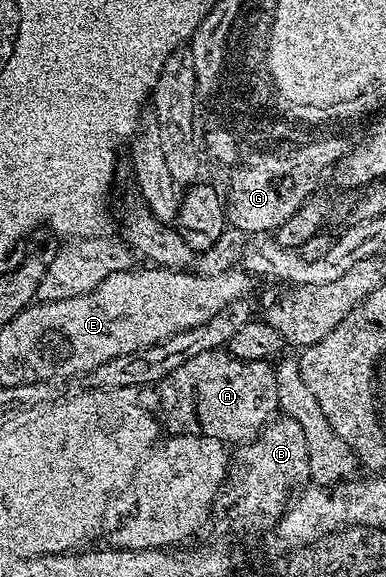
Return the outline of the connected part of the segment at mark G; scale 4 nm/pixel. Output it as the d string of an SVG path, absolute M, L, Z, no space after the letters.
M340 139L311 141L297 148L288 148L279 156L276 152L260 152L235 169L226 192L227 223L245 234L275 233L291 215L307 203L324 175L331 173L344 157L346 144Z

